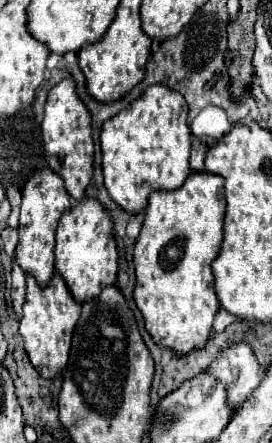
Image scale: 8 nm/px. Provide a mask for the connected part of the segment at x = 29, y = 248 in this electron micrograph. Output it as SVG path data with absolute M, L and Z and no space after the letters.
M44 168L42 172L34 174L22 188L22 210L18 226L20 240L16 246L16 264L24 270L24 274L36 278L40 286L46 286L48 280L54 276L54 232L64 210L70 208L72 202L64 188L64 180L50 168Z

